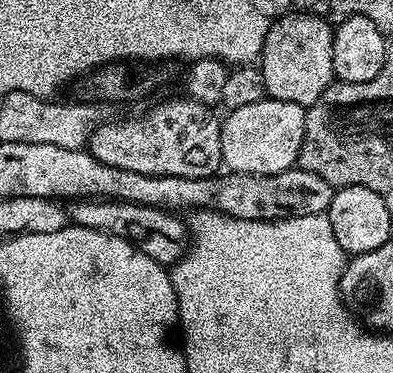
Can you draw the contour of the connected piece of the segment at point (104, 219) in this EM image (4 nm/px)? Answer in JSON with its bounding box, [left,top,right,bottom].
[68,198,188,268]

